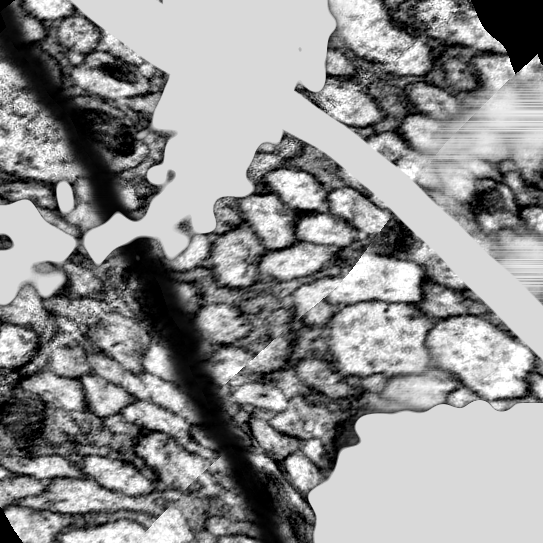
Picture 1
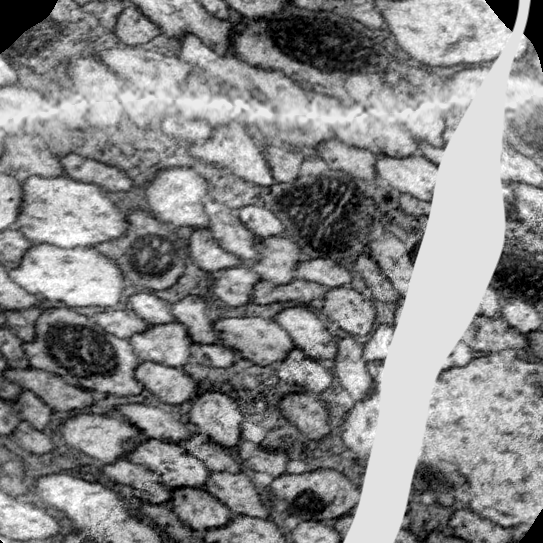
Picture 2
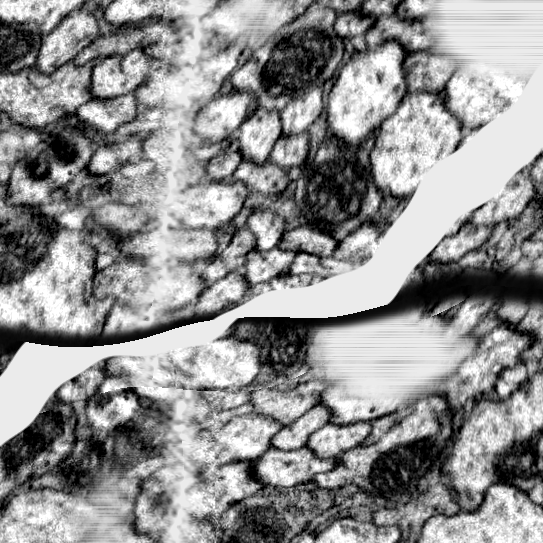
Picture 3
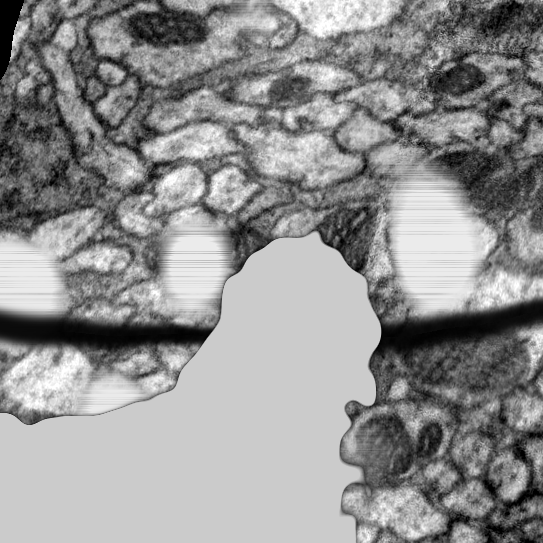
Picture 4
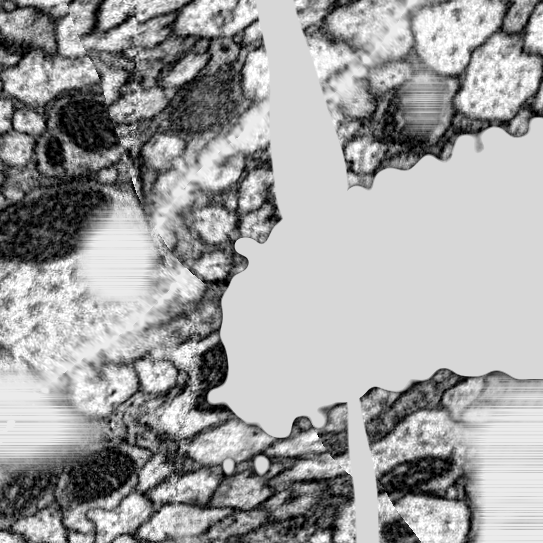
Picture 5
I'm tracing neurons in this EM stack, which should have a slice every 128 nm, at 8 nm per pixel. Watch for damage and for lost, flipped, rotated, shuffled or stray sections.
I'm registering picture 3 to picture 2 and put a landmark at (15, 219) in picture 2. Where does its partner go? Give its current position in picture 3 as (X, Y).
(429, 112)

